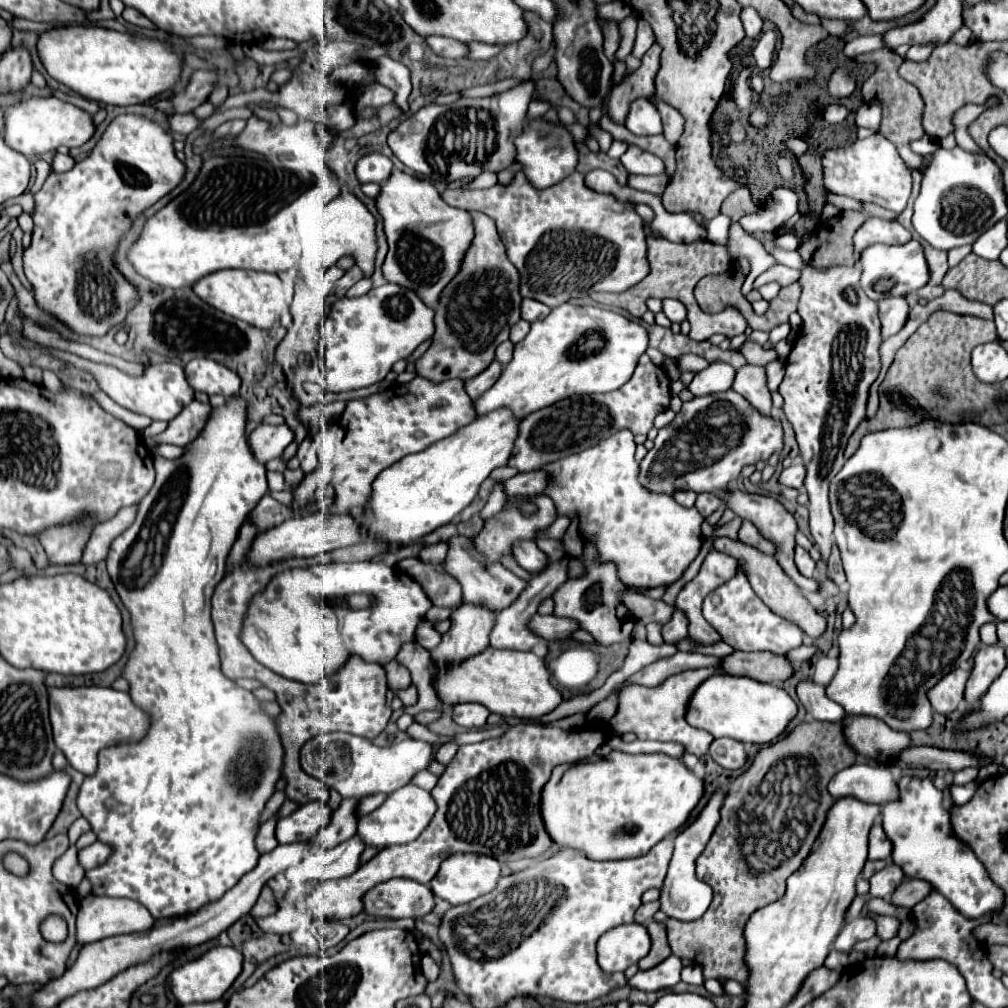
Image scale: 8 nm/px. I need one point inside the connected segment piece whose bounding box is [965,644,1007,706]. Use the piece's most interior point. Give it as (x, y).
(990, 661)

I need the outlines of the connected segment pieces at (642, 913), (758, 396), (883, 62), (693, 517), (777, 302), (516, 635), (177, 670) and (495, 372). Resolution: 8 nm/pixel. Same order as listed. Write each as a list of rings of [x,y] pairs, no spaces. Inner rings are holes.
[[[655,900],[655,902],[649,902],[649,904],[641,904],[641,908],[635,912],[635,922],[639,922],[639,924],[645,924],[647,920],[651,920],[653,918],[653,914],[659,910],[659,900]]]
[[[745,364],[737,370],[733,390],[739,392],[743,398],[747,398],[759,412],[771,414],[771,392],[767,388],[767,376],[765,366],[757,364]]]
[[[881,48],[875,52],[867,52],[867,54],[859,54],[857,62],[873,62],[877,64],[877,70],[871,78],[865,80],[865,88],[863,88],[863,98],[865,102],[879,102],[883,108],[883,120],[879,126],[879,134],[883,134],[889,142],[893,142],[899,150],[899,140],[917,140],[921,138],[923,126],[921,126],[921,114],[923,114],[923,100],[919,96],[919,90],[913,88],[913,84],[905,82],[897,70],[899,64],[903,62],[903,58],[899,54],[895,54],[891,48]],[[871,84],[875,84],[875,92],[871,92]]]
[[[623,430],[615,436],[599,442],[595,448],[587,448],[585,452],[571,454],[563,460],[555,460],[555,464],[545,464],[541,470],[547,472],[547,488],[543,490],[555,502],[557,514],[567,516],[579,522],[579,534],[585,542],[595,544],[601,562],[613,562],[617,566],[619,580],[629,588],[657,588],[669,586],[683,576],[687,566],[697,558],[703,536],[701,522],[697,510],[689,510],[679,506],[673,496],[657,494],[641,486],[639,482],[639,464],[633,458],[635,442],[633,434]]]
[[[793,282],[785,288],[781,288],[779,296],[775,300],[771,300],[771,306],[765,314],[757,316],[757,314],[745,314],[743,318],[747,320],[747,324],[753,330],[763,330],[763,332],[771,332],[775,326],[783,324],[789,320],[789,314],[797,310],[797,302],[801,296],[801,284]]]
[[[563,558],[563,560],[559,560],[559,562],[553,562],[543,574],[535,576],[535,578],[527,584],[527,588],[521,592],[521,596],[519,596],[509,608],[505,608],[505,610],[499,612],[497,624],[495,624],[493,632],[491,632],[491,646],[493,646],[493,648],[531,650],[535,644],[543,642],[541,638],[537,638],[533,632],[527,630],[527,622],[529,622],[531,616],[537,612],[539,604],[541,604],[545,598],[553,596],[553,592],[563,584],[563,580],[567,580],[567,562],[569,562],[569,558]]]
[[[233,396],[227,400],[225,406],[213,408],[207,426],[199,434],[195,442],[187,446],[187,452],[179,460],[167,460],[167,458],[153,458],[157,480],[151,492],[139,502],[139,514],[135,522],[113,540],[109,554],[107,554],[107,572],[111,576],[111,582],[115,584],[115,590],[123,602],[123,606],[131,614],[131,626],[135,636],[135,650],[129,654],[129,660],[121,672],[121,676],[129,682],[129,696],[143,712],[149,716],[149,730],[141,742],[127,742],[103,748],[99,752],[99,766],[97,772],[91,776],[85,776],[79,794],[77,794],[77,808],[81,810],[83,818],[89,820],[93,832],[101,842],[107,842],[115,848],[113,856],[99,868],[87,870],[87,878],[93,884],[93,894],[97,896],[115,896],[115,898],[131,898],[139,904],[143,904],[153,918],[171,918],[171,916],[183,916],[187,912],[195,912],[201,906],[219,900],[229,888],[233,888],[243,874],[247,874],[251,868],[255,868],[259,860],[259,852],[255,848],[255,836],[259,828],[259,816],[265,808],[265,802],[271,798],[275,782],[281,776],[281,764],[283,764],[283,746],[279,740],[279,734],[273,726],[273,718],[261,712],[257,698],[249,692],[239,688],[233,680],[229,680],[219,666],[219,650],[213,634],[211,624],[211,596],[215,586],[225,576],[225,560],[227,554],[237,540],[241,524],[247,520],[249,512],[257,506],[257,502],[269,492],[267,478],[265,478],[265,466],[255,462],[245,434],[245,422],[247,422],[247,402],[239,400],[239,396]]]
[[[493,360],[487,370],[483,370],[479,376],[465,382],[465,390],[467,390],[467,394],[471,396],[473,402],[497,382],[497,378],[501,376],[501,370],[503,370],[503,366],[497,360]]]

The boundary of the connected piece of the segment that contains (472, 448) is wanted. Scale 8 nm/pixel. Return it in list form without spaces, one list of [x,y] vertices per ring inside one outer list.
[[[497,408],[493,412],[487,412],[483,416],[477,416],[471,424],[459,428],[455,434],[431,444],[429,448],[409,454],[395,462],[393,466],[385,468],[377,480],[373,482],[373,496],[367,504],[369,510],[369,520],[365,522],[365,528],[369,530],[373,540],[387,540],[391,544],[405,546],[409,542],[415,542],[417,538],[433,532],[435,528],[451,522],[463,508],[471,504],[475,498],[479,484],[495,470],[501,466],[507,466],[513,444],[519,436],[519,422],[515,414],[509,408]]]

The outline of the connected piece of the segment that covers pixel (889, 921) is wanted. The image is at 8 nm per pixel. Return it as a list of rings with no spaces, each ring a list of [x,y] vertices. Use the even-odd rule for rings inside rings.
[[[867,908],[863,910],[863,914],[865,914],[867,918],[871,918],[871,920],[875,920],[875,924],[877,924],[877,934],[879,934],[881,940],[889,940],[889,938],[897,936],[897,928],[899,928],[899,920],[897,920],[897,918],[893,918],[893,916],[879,916],[879,914],[869,912]]]

